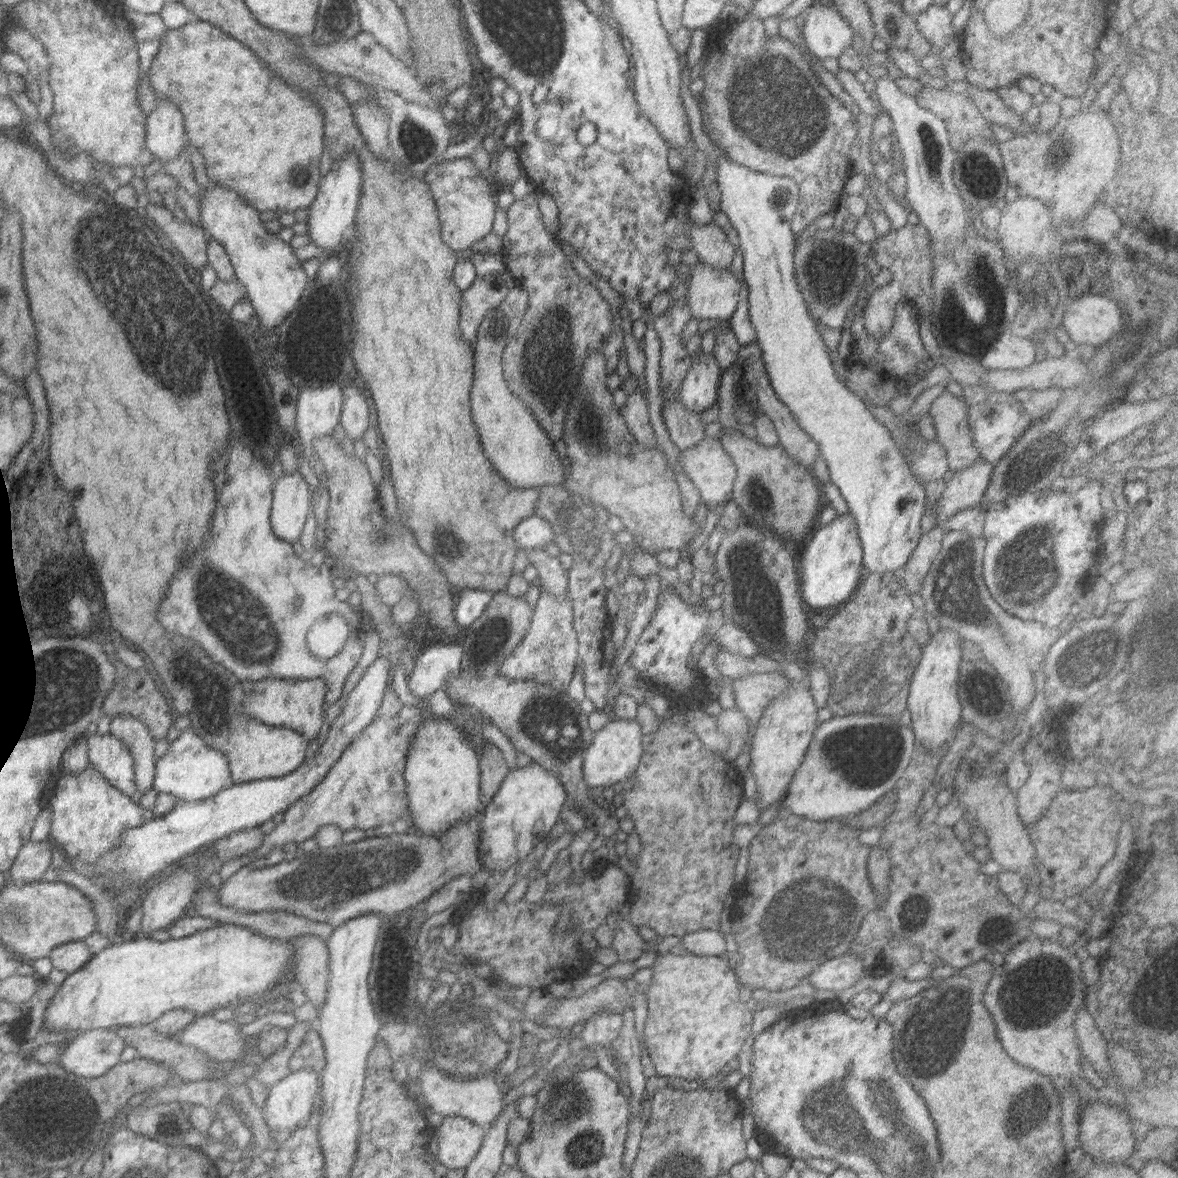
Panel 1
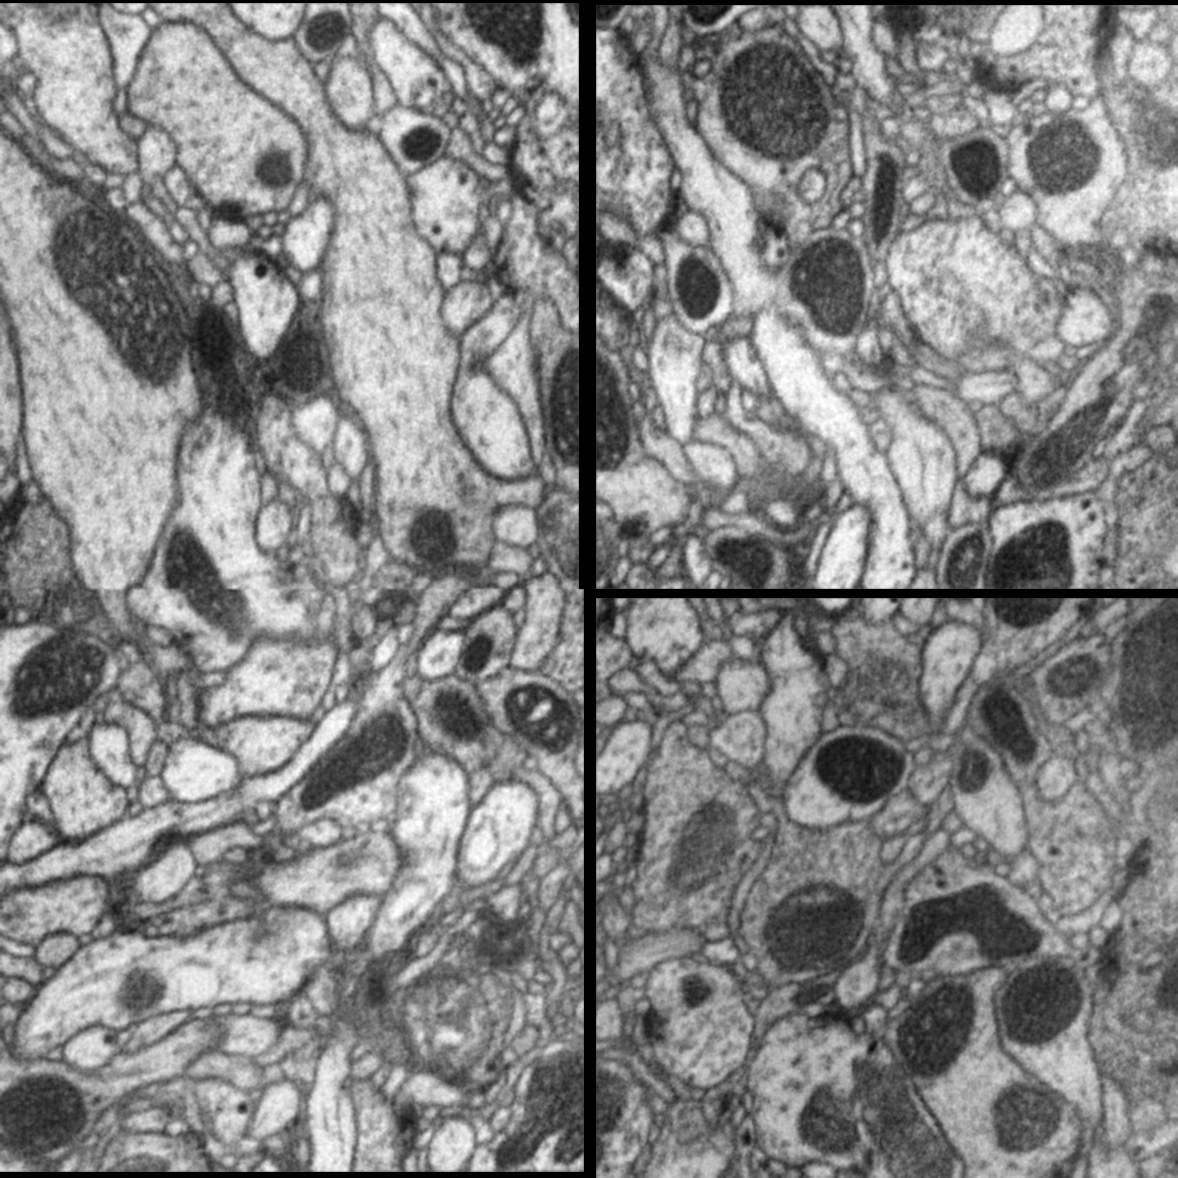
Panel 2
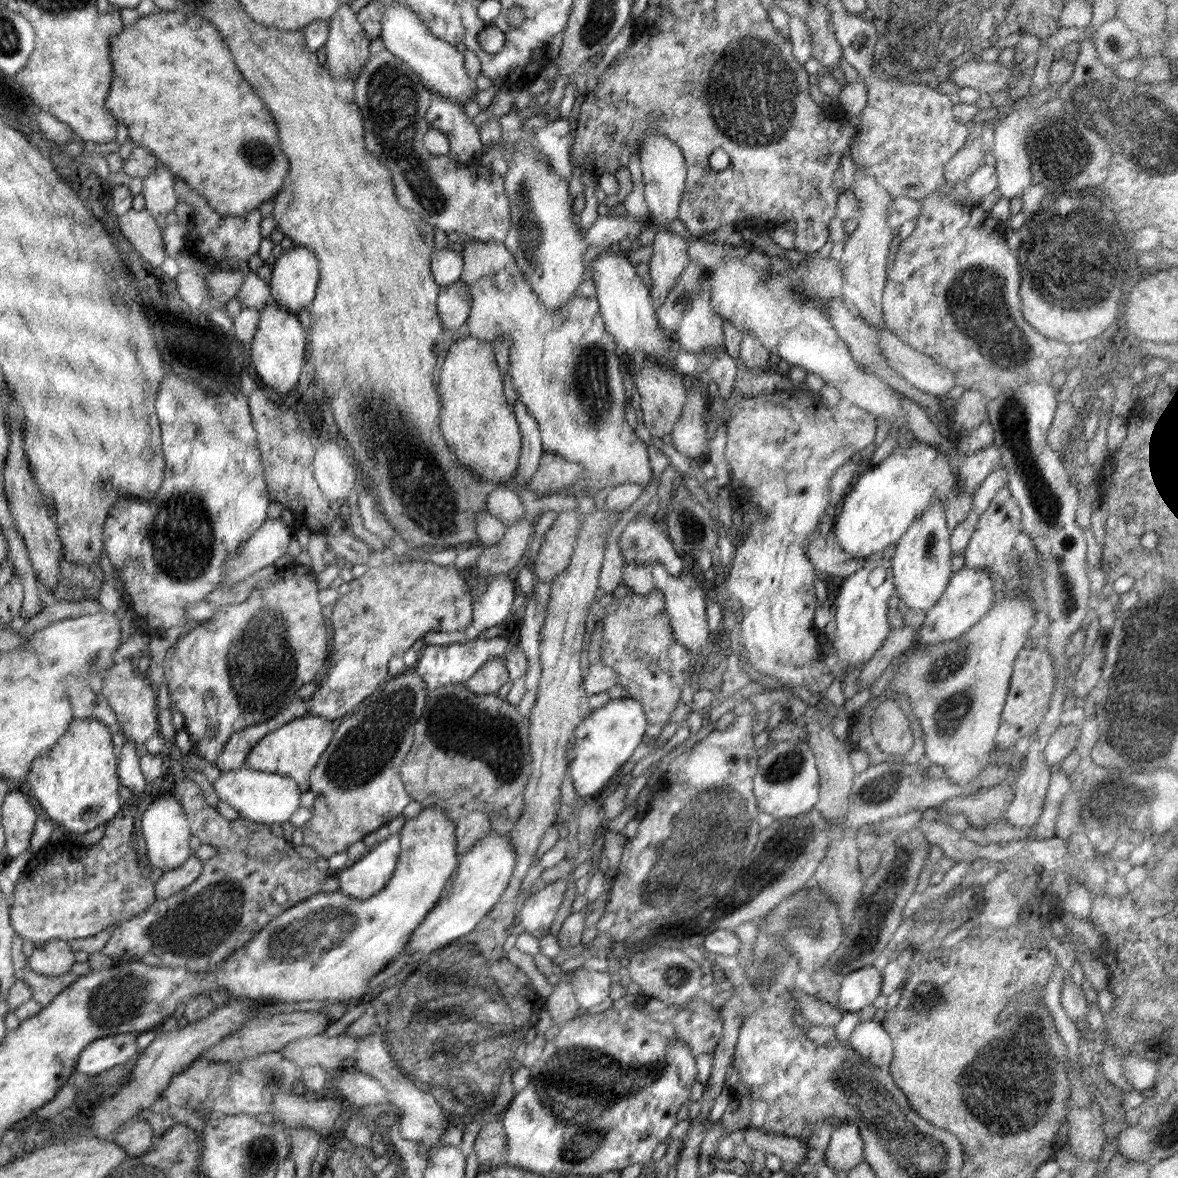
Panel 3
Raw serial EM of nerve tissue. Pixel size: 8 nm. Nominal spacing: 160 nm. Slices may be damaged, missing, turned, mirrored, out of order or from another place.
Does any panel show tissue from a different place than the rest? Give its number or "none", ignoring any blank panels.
none

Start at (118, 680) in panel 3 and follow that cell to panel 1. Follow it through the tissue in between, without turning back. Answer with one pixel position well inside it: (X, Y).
(140, 739)

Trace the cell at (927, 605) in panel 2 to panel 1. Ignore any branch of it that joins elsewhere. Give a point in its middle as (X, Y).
(910, 577)

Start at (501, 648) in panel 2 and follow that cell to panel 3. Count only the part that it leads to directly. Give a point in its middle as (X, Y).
(492, 677)

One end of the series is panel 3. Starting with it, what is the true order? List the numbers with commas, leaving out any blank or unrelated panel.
3, 2, 1

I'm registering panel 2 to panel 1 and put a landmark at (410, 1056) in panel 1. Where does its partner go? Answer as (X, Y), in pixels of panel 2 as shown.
(404, 1049)

